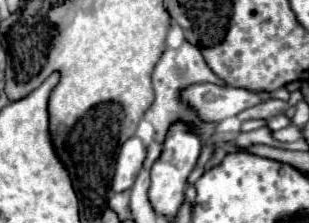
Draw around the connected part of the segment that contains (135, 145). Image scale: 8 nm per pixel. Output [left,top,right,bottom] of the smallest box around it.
[113,137,147,191]

